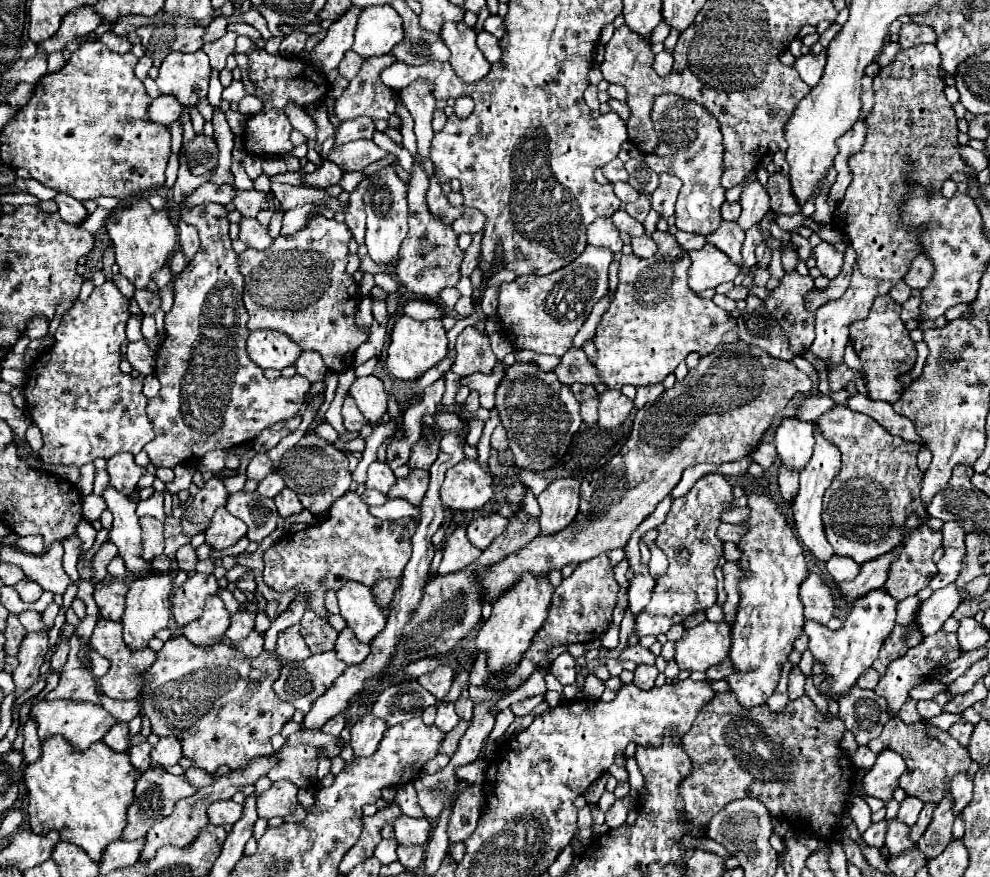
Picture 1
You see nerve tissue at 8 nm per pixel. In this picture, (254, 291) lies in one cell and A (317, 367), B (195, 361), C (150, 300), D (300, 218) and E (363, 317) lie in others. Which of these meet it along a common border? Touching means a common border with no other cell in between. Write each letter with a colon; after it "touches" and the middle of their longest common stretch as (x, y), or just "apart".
A: touches (320, 355)
B: touches (242, 293)
C: apart
D: touches (300, 228)
E: touches (355, 318)

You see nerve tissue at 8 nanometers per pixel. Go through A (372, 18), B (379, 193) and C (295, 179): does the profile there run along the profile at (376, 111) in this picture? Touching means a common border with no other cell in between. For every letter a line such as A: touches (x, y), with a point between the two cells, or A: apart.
A: touches (377, 55)
B: apart
C: apart

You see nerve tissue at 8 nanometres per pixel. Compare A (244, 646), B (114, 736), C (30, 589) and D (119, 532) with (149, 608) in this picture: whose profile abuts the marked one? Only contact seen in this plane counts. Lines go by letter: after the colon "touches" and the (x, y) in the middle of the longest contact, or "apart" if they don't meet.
A: apart
B: apart
C: apart
D: touches (145, 575)

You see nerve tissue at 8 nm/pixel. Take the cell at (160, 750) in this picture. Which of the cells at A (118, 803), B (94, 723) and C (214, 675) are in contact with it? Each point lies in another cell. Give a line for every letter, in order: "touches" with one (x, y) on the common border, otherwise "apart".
A: apart
B: apart
C: touches (177, 740)

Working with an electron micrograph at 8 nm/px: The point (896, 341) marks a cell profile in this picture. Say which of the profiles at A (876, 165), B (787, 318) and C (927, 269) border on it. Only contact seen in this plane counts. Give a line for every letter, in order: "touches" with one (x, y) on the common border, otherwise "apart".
A: touches (866, 316)
B: apart
C: apart

